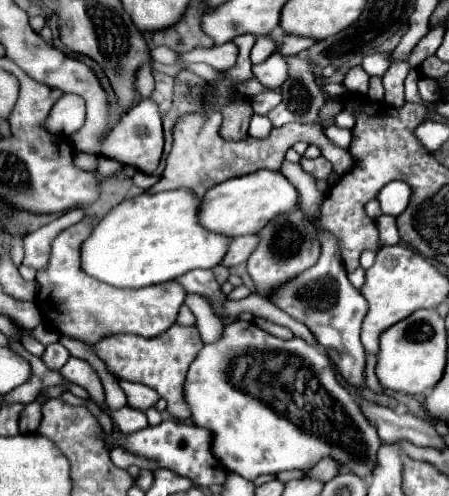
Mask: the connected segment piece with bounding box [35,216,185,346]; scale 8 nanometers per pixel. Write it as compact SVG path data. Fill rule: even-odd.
M83 218L81 222L65 228L57 234L51 244L49 262L43 270L37 272L39 292L37 292L37 306L43 312L47 324L51 324L57 332L73 336L85 344L99 342L101 336L107 334L137 334L143 338L153 338L165 332L177 318L179 306L185 300L185 290L177 280L147 286L141 290L129 288L115 288L97 278L87 276L81 270L81 244L89 238L93 228L97 226L95 218Z

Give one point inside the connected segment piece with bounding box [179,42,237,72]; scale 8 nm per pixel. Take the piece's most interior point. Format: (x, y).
(221, 58)

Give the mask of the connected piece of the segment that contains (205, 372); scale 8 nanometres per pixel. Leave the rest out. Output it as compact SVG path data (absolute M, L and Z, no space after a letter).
M235 320L225 326L221 340L203 346L189 368L185 400L191 408L191 420L213 432L213 454L227 470L245 480L281 470L313 468L325 456L343 462L347 470L365 478L371 474L381 446L377 430L361 414L351 392L337 382L331 362L319 346L311 346L299 338L281 340L253 322Z

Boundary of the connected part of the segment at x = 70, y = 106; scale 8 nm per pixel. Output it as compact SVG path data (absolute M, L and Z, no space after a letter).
M63 94L51 108L45 120L45 130L51 134L71 136L77 128L81 128L83 120L85 120L85 100L81 100L81 96L75 94Z

